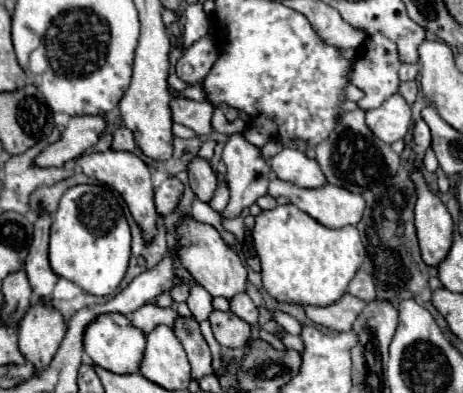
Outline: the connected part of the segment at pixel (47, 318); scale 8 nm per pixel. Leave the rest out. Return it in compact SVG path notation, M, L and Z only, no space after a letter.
M32 304L32 308L26 312L20 332L18 332L18 348L26 362L34 364L36 372L42 372L46 366L50 366L56 350L62 344L62 338L66 334L64 318L54 306L44 304Z

